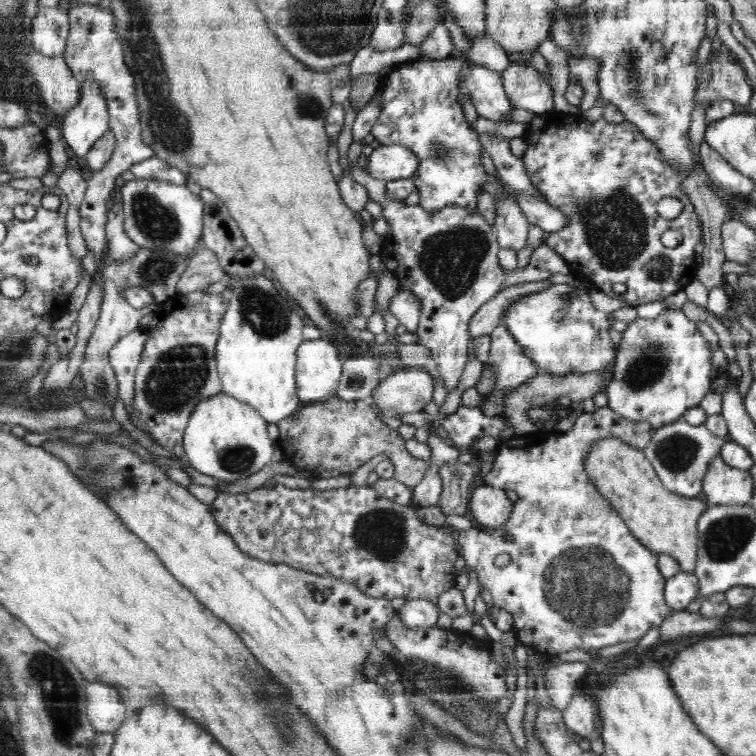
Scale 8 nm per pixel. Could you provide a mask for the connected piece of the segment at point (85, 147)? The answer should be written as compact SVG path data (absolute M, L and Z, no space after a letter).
M86 80L80 86L80 102L67 112L61 136L80 159L84 159L96 140L110 130L109 112L99 84Z

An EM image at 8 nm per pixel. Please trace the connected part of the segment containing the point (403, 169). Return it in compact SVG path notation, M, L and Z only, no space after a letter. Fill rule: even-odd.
M392 144L375 148L368 158L368 169L364 170L370 177L388 182L416 176L419 166L416 153L405 146Z

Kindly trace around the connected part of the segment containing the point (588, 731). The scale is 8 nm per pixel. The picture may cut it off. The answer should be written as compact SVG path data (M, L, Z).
M578 692L564 709L563 719L567 728L582 737L590 738L598 730L597 707L593 700Z

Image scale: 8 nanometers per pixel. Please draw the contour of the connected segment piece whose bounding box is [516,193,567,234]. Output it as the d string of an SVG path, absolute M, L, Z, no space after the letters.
M518 193L516 199L529 224L540 226L547 234L567 225L567 218L561 214L561 210L550 206L545 200L524 193Z

